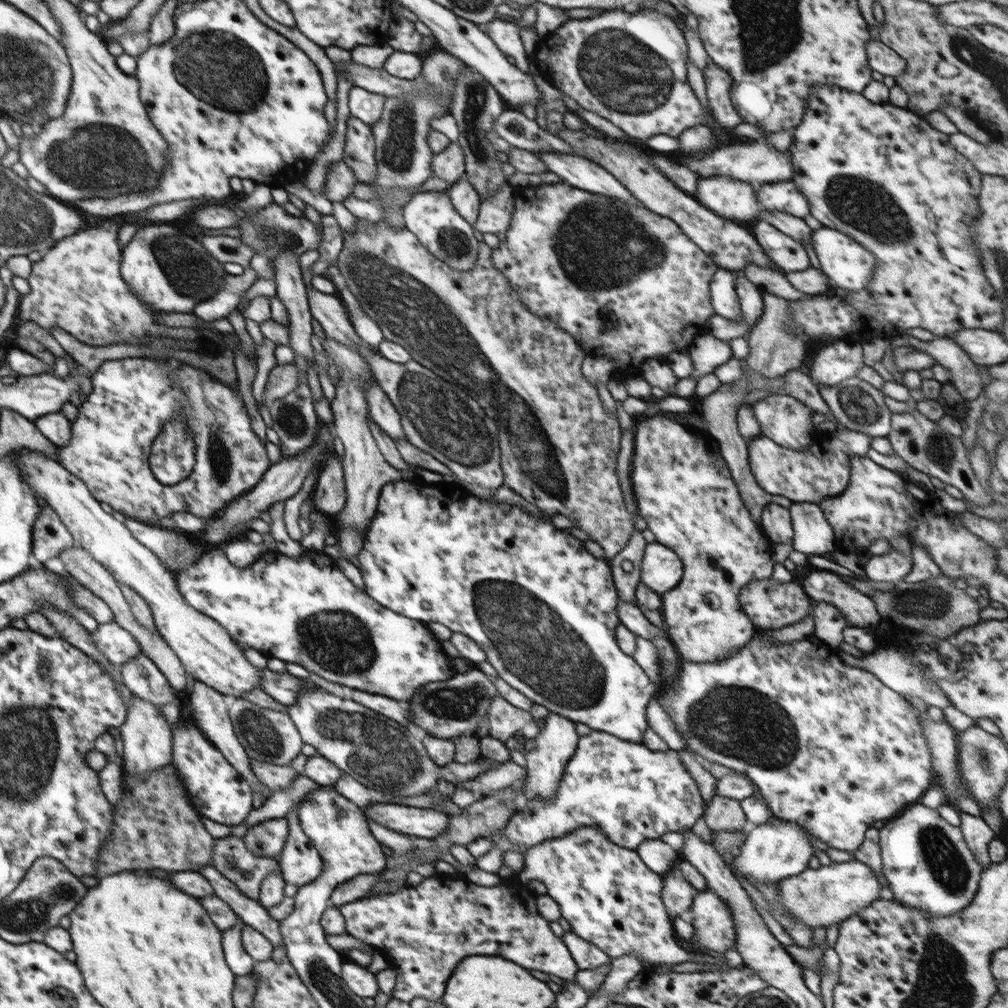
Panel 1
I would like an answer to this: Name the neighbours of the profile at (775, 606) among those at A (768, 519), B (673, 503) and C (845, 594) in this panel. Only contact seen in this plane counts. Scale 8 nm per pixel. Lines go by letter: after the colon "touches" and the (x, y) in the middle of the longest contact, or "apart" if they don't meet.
A: apart
B: touches (739, 602)
C: touches (806, 594)

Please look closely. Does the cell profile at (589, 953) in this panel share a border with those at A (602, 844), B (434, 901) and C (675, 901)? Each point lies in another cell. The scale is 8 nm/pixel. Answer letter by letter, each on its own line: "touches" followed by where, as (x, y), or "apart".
A: touches (592, 943)
B: touches (569, 953)
C: apart

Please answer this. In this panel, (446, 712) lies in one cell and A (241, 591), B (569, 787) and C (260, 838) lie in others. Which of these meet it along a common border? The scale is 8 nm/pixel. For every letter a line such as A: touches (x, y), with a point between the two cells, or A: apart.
A: touches (428, 683)
B: apart
C: apart

